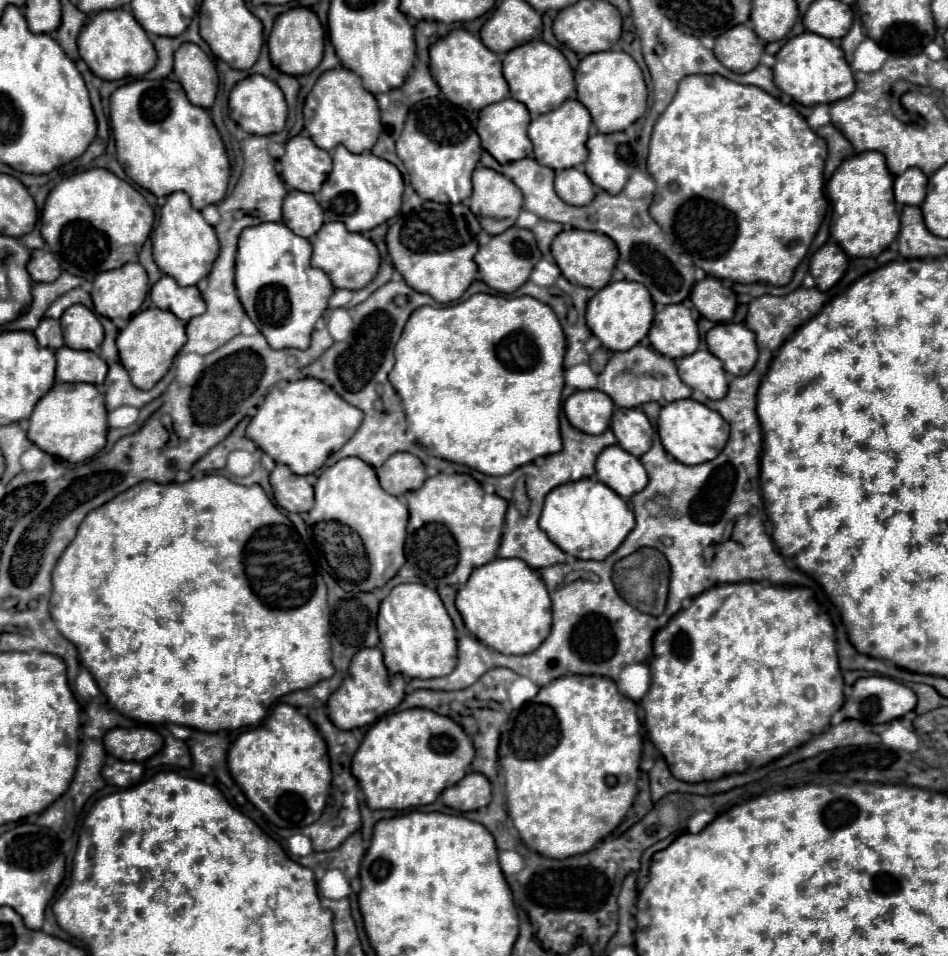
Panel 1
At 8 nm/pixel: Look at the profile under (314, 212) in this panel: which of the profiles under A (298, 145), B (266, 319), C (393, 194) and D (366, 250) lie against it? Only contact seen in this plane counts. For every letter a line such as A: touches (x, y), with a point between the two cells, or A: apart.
A: touches (301, 190)
B: touches (293, 231)
C: touches (320, 205)
D: touches (318, 230)

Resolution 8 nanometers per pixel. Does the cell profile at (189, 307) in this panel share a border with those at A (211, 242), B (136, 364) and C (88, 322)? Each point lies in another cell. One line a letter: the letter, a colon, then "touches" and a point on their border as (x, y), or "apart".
A: touches (177, 281)
B: touches (169, 312)
C: apart

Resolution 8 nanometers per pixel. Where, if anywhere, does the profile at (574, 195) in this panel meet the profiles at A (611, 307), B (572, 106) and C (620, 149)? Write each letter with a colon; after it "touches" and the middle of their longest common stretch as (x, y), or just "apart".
A: apart
B: touches (569, 167)
C: touches (589, 178)

